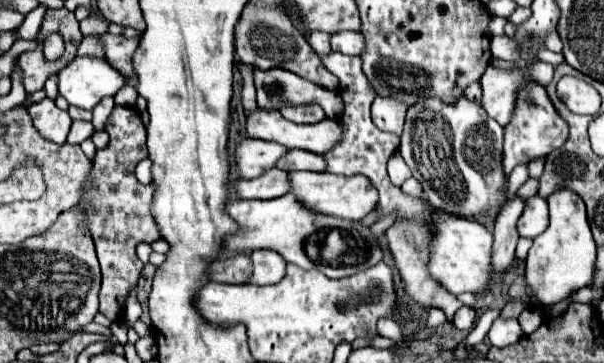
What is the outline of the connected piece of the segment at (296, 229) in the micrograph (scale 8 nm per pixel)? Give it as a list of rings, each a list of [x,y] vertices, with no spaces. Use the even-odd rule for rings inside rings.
[[[286,194],[280,198],[272,198],[272,200],[238,200],[232,202],[228,206],[228,214],[234,216],[234,220],[242,226],[242,230],[234,236],[228,236],[224,242],[224,250],[226,252],[242,252],[242,250],[258,250],[258,248],[268,248],[274,250],[278,254],[284,256],[286,262],[292,262],[304,270],[312,270],[318,268],[322,270],[326,276],[330,278],[344,278],[350,274],[356,274],[362,270],[362,266],[354,264],[352,260],[342,260],[340,264],[336,264],[334,268],[328,264],[316,264],[314,260],[308,258],[306,254],[306,240],[320,232],[324,226],[352,226],[354,222],[348,220],[340,220],[334,216],[320,216],[320,212],[312,212],[308,206],[304,206],[294,194]]]

